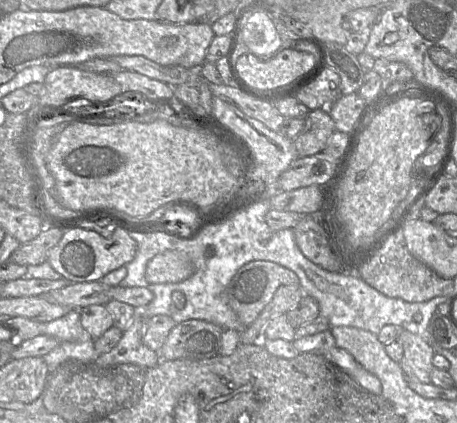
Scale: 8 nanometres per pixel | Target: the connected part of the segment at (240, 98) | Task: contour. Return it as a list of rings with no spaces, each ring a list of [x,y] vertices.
[[[209,83],[209,89],[213,96],[235,106],[247,116],[262,122],[272,131],[282,132],[285,117],[274,104],[254,98],[238,87]]]

